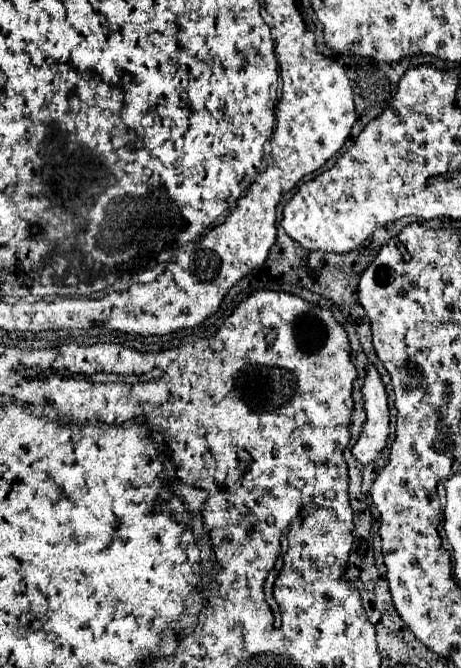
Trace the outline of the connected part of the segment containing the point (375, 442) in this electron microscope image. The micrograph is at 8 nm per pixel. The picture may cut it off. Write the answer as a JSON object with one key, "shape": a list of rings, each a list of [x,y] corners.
{"shape":[[[373,365],[367,367],[361,393],[363,393],[363,407],[365,407],[367,419],[363,423],[359,441],[353,445],[351,453],[359,463],[367,465],[379,457],[381,449],[385,447],[389,439],[387,391],[379,371]]]}

